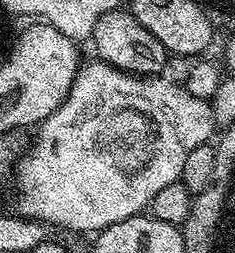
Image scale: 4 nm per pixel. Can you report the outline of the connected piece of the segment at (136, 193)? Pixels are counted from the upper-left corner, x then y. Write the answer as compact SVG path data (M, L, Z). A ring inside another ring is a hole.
M83 62L79 66L68 97L62 102L60 109L56 109L44 122L37 124L38 136L35 137L34 144L31 147L29 144L25 148L24 154L16 164L16 177L18 175L18 208L16 211L24 219L36 219L39 223L47 224L51 228L64 227L68 231L90 231L89 233L103 231L108 225L116 225L116 221L124 221L133 215L143 214L149 208L152 197L160 193L160 189L165 189L167 185L181 180L184 161L188 153L192 153L192 149L210 143L215 138L216 124L211 104L205 99L192 97L192 93L188 93L181 82L173 83L172 80L166 79L167 77L130 75L127 71L121 71L107 63L93 62Z

